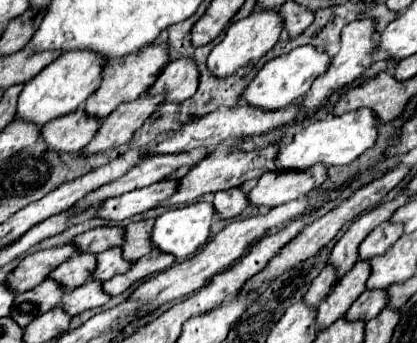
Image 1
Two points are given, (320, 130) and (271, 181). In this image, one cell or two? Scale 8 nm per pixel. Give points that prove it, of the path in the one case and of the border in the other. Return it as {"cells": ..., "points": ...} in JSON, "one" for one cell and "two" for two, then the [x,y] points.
{"cells":"two","points":[[275,171],[304,171],[307,169],[312,169],[315,165],[324,165],[325,167],[327,167]]}

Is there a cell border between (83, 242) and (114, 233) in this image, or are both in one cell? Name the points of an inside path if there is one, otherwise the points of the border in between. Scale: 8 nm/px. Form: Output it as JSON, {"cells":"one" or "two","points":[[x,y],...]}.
{"cells":"one","points":[[90,235]]}

